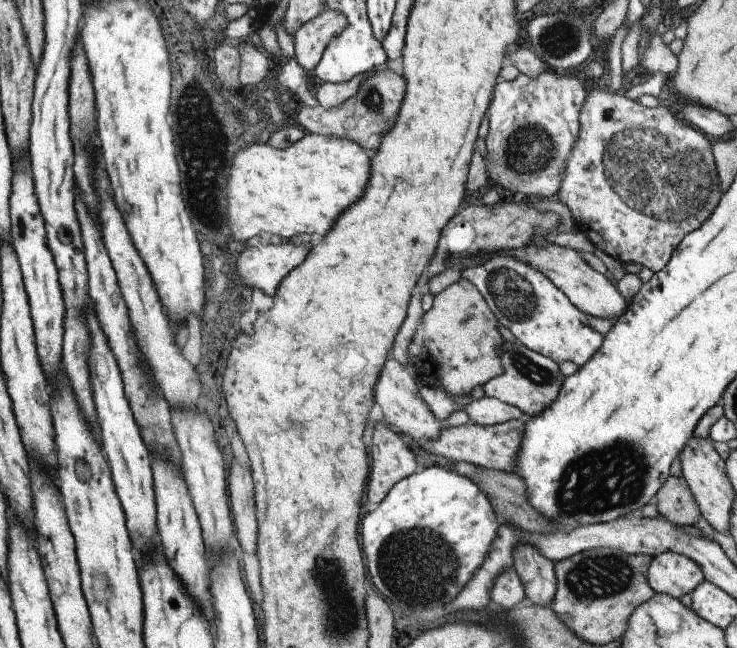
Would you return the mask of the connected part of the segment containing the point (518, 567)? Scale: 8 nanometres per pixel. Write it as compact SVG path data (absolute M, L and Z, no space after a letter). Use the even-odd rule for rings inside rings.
M520 544L512 552L515 570L524 585L528 603L546 606L555 598L557 578L555 563L542 556L534 546Z

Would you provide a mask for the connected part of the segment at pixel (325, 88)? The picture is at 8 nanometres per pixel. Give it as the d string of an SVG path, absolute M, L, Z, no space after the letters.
M386 60L382 67L372 70L371 72L366 72L365 74L360 74L354 76L354 78L341 82L341 83L325 83L316 89L316 96L313 102L320 104L325 109L331 109L335 106L340 106L343 102L346 102L350 97L356 96L360 84L364 82L365 78L370 78L374 72L382 70L382 68L390 68L390 63L393 60Z

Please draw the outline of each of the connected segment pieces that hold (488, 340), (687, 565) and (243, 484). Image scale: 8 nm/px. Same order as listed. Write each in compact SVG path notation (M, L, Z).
M460 278L433 297L433 306L422 315L408 346L408 367L415 371L423 383L444 388L454 398L462 398L504 372L500 350L505 340L498 330L499 322L488 308L486 300L466 278Z
M670 551L660 553L652 560L647 576L656 593L669 594L677 599L691 595L694 588L705 581L705 575L694 560Z
M235 457L232 460L232 466L230 466L227 490L238 542L240 542L240 546L246 554L254 554L256 556L256 548L258 548L258 522L256 522L252 474Z

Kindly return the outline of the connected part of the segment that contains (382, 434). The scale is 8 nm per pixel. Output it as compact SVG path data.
M385 421L375 422L372 438L372 480L368 500L380 504L392 487L416 472L416 456L399 432Z

